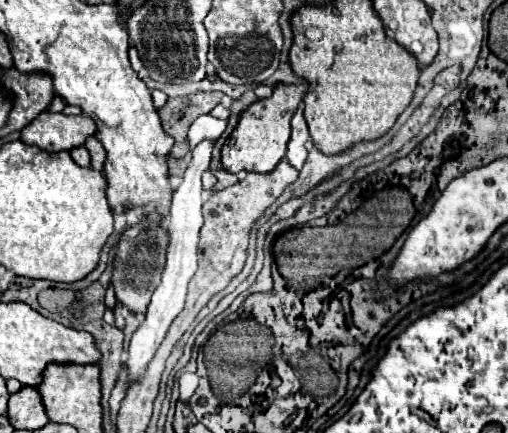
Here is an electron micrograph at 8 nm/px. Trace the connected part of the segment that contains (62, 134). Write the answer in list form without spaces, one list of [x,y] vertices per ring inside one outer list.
[[[44,111],[22,129],[22,141],[48,153],[58,153],[84,145],[94,133],[96,125],[92,117]]]

